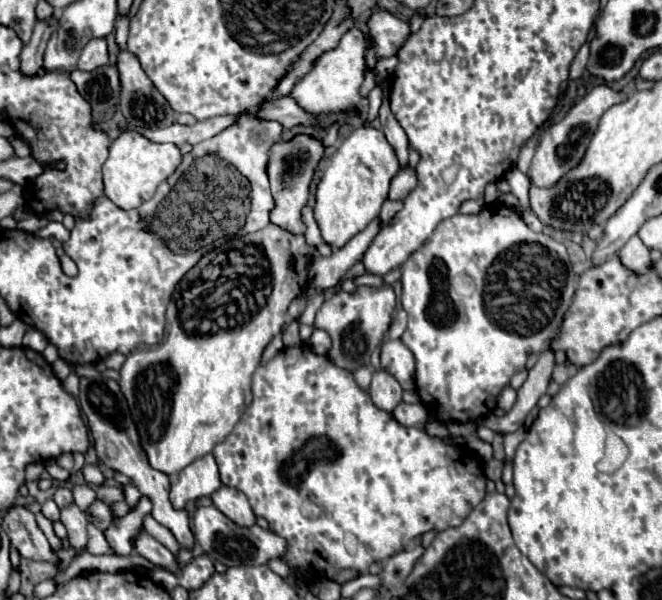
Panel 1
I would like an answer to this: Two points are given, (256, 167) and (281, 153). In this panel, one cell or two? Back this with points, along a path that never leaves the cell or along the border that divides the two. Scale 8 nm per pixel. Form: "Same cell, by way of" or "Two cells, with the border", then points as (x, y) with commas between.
Two cells, with the border (271, 223), (270, 212), (274, 209), (275, 200), (270, 188), (267, 169), (272, 146), (282, 141)

